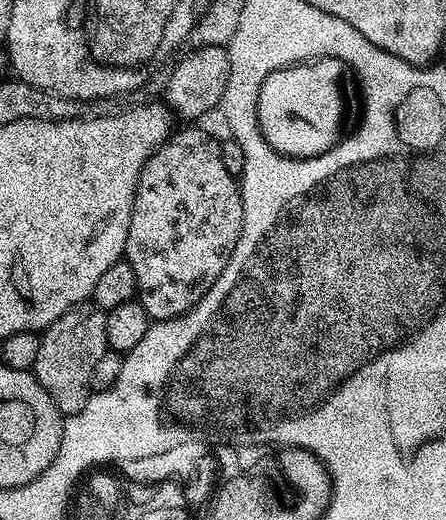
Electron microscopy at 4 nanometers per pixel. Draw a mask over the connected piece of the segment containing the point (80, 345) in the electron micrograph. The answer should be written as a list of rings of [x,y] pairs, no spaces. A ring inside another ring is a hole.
[[[91,303],[74,306],[40,333],[38,363],[34,372],[38,383],[46,387],[50,399],[54,399],[58,411],[65,418],[73,417],[82,411],[82,407],[86,407],[88,398],[93,394],[90,374],[98,364],[98,359],[102,359],[106,352],[109,352],[106,343],[106,312]]]

